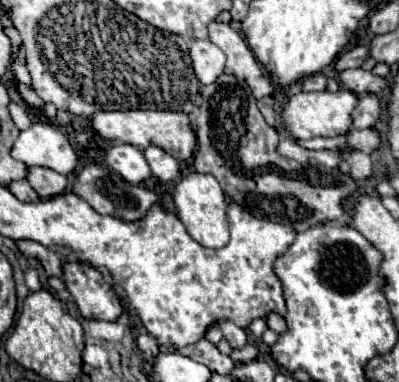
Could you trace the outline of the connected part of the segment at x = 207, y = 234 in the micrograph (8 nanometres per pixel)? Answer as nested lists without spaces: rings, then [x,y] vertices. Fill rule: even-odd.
[[[188,173],[174,191],[174,203],[178,209],[178,217],[184,223],[186,231],[190,233],[192,239],[196,239],[204,247],[218,249],[226,245],[228,241],[228,219],[226,219],[226,197],[216,181],[214,175],[210,173]]]

